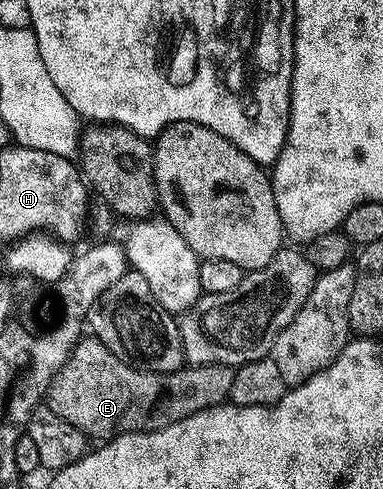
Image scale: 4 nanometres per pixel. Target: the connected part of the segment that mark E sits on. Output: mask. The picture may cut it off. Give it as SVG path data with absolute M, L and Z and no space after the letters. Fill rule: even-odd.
M85 336L69 351L69 358L57 371L47 391L47 405L67 424L75 424L79 432L90 439L108 440L119 434L140 434L143 430L162 430L179 420L187 420L187 416L195 416L195 412L203 412L212 406L220 406L231 392L231 380L234 367L231 366L191 366L186 365L170 374L152 374L131 366L92 336Z

